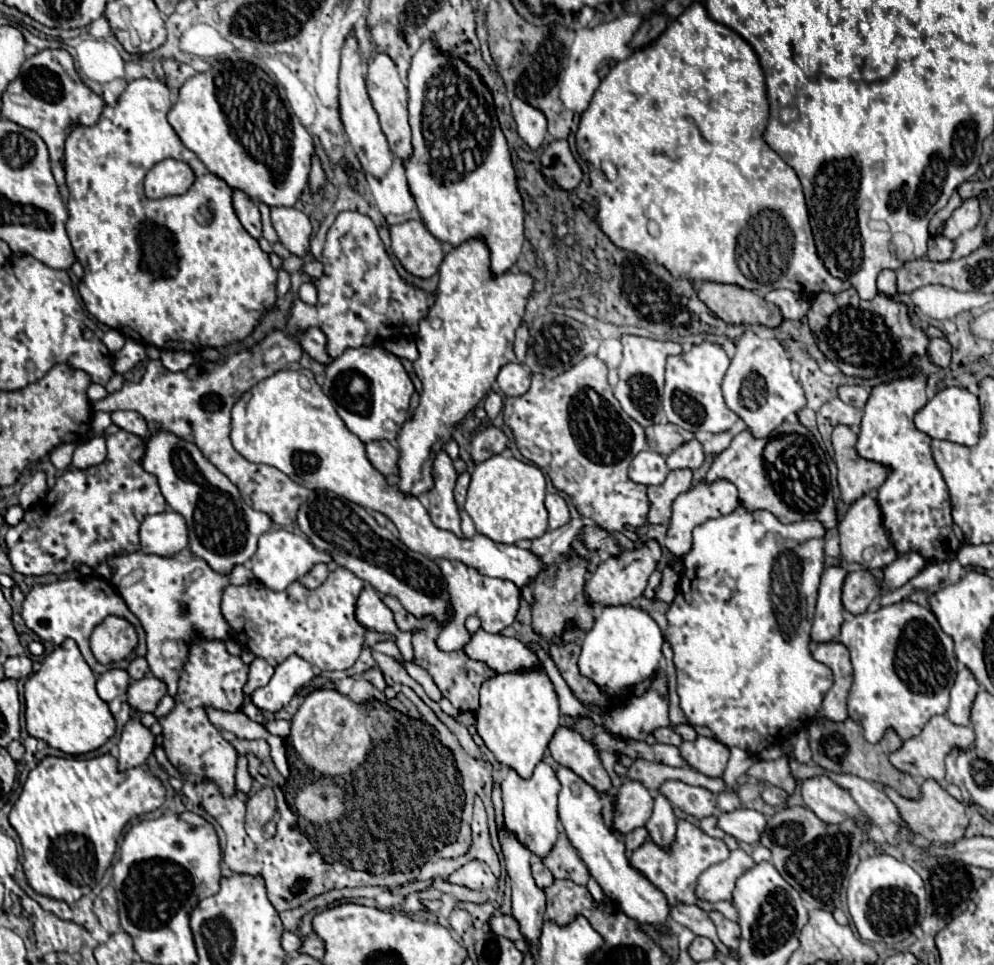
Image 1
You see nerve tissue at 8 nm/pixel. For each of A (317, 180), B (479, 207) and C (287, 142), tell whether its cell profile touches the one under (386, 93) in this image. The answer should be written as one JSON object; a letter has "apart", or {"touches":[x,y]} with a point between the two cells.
{"A":"apart","B":{"touches":[409,125]},"C":"apart"}

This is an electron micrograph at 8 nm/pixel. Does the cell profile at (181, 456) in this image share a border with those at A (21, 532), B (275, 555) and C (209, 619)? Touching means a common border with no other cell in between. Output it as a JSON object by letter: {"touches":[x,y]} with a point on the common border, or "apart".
{"A":{"touches":[154,476]},"B":{"touches":[257,544]},"C":{"touches":[215,570]}}

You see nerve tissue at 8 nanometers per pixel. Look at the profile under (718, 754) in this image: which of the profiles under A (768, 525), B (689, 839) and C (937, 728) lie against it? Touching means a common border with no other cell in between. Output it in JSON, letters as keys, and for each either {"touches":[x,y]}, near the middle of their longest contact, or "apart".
{"A":{"touches":[722,743]},"B":"apart","C":"apart"}

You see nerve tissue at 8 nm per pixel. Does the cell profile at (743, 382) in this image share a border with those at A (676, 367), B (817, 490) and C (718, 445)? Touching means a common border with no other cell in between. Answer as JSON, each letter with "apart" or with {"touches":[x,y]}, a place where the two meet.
{"A":{"touches":[722,393]},"B":{"touches":[769,434]},"C":"apart"}

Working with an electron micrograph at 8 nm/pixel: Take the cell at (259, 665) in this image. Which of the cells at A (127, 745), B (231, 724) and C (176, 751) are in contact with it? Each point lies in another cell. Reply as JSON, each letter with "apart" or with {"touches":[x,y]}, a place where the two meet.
{"A":"apart","B":"apart","C":{"touches":[245,682]}}

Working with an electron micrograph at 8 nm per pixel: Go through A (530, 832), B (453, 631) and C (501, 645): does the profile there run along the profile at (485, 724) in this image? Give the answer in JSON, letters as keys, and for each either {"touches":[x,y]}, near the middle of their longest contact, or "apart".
{"A":{"touches":[532,773]},"B":"apart","C":{"touches":[520,671]}}

